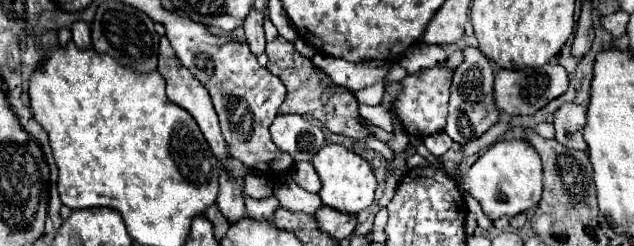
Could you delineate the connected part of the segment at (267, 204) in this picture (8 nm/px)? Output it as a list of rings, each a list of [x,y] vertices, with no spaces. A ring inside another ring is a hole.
[[[244,195],[244,205],[246,205],[248,217],[252,217],[256,221],[270,221],[272,215],[276,213],[276,209],[280,209],[280,203],[278,203],[276,197],[254,199],[254,197]]]

